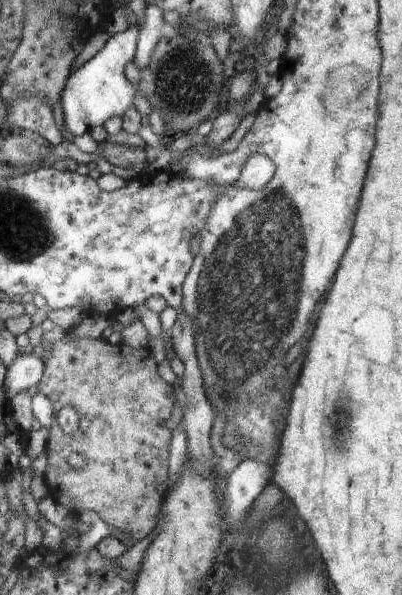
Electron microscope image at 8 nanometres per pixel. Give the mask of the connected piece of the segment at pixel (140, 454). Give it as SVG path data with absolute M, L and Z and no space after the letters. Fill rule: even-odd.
M70 330L64 337L53 341L38 389L56 407L73 405L78 411L79 428L72 434L62 431L54 411L49 440L46 445L47 464L43 474L47 496L56 504L65 506L71 514L91 510L100 515L107 526L130 533L139 540L156 527L160 513L161 496L168 492L168 452L172 433L163 423L172 415L176 396L172 384L165 382L158 372L159 364L147 346L136 349L125 344L113 345L100 338L72 338ZM80 454L86 458L82 470L70 466L70 456Z

